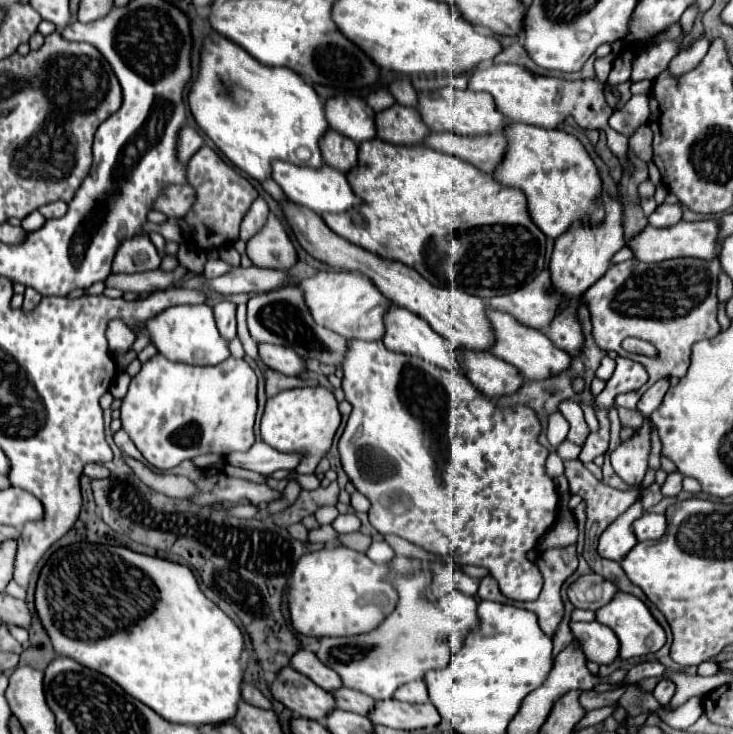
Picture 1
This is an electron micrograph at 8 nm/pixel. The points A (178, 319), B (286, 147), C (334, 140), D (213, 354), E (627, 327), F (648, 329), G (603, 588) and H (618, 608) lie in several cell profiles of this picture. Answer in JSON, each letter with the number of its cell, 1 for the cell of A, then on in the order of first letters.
{"A":1,"B":2,"C":3,"D":1,"E":4,"F":4,"G":5,"H":6}

